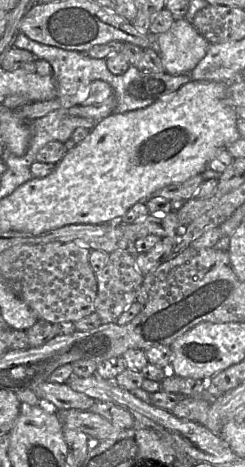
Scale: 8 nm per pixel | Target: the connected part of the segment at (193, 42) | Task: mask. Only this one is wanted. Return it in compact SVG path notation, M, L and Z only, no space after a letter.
M184 18L175 21L168 31L157 34L153 49L161 57L164 72L179 75L190 74L206 55L209 44L194 26Z

